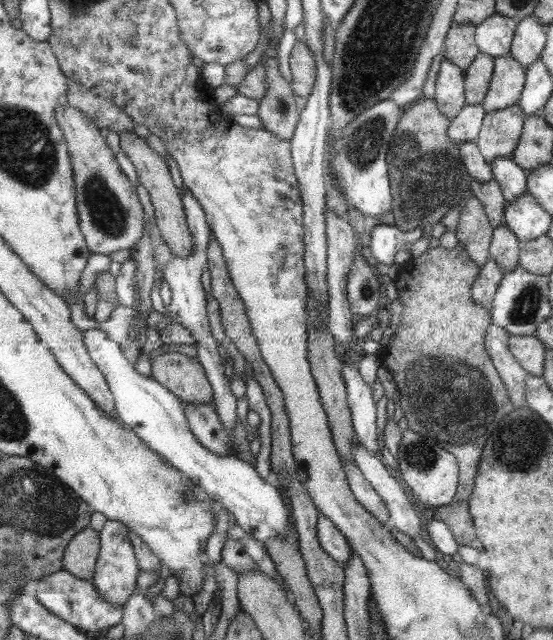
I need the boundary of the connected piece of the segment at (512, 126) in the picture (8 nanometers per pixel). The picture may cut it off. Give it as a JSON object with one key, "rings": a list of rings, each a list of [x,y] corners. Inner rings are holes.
{"rings":[[[519,105],[487,112],[479,139],[480,153],[491,164],[496,158],[511,157],[520,142],[527,115]]]}

